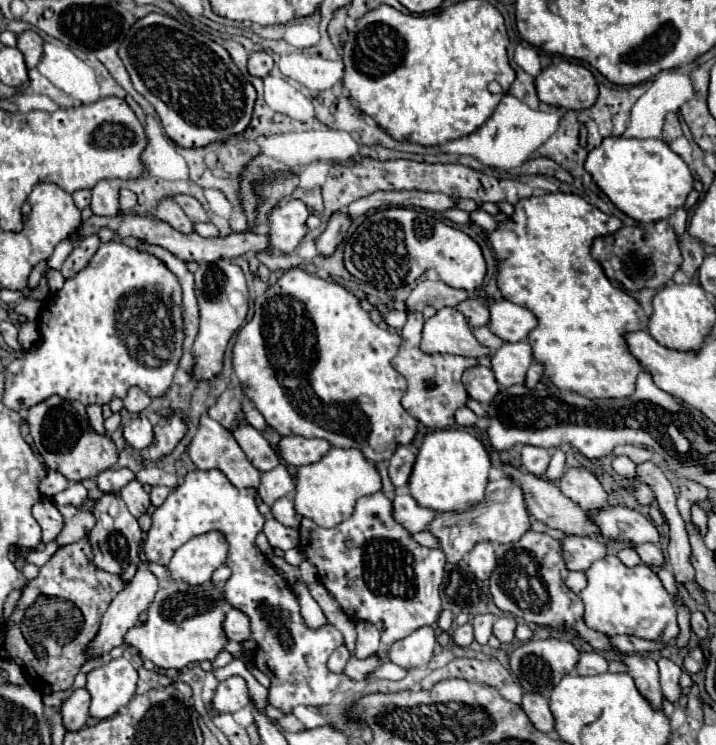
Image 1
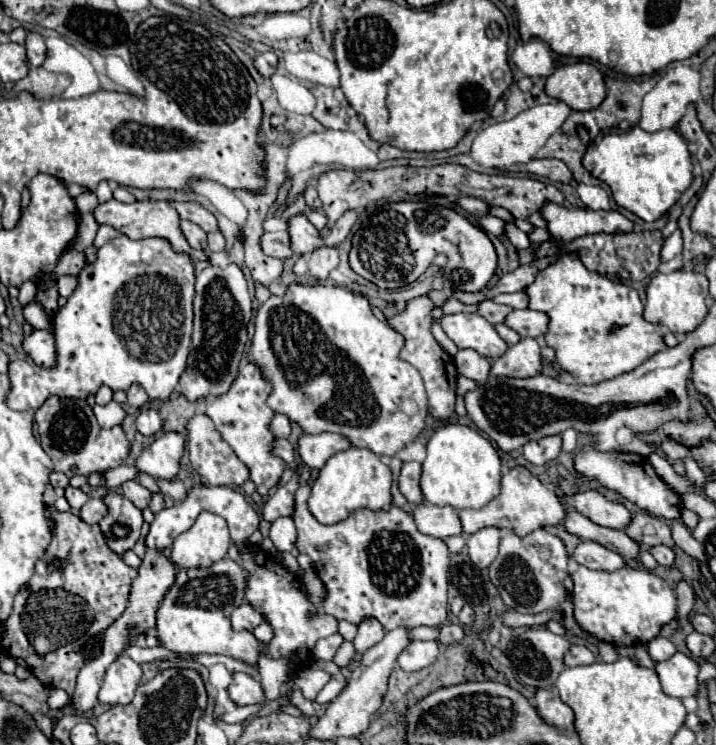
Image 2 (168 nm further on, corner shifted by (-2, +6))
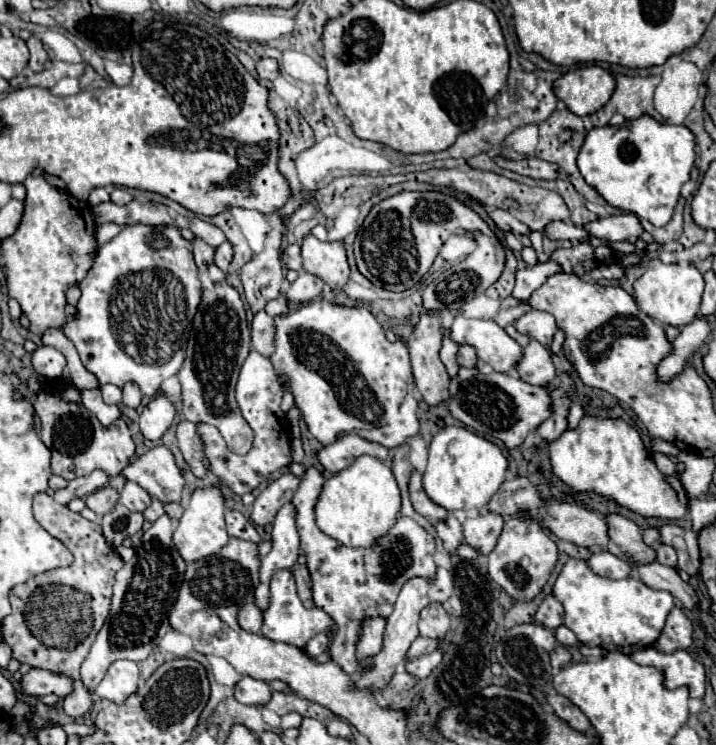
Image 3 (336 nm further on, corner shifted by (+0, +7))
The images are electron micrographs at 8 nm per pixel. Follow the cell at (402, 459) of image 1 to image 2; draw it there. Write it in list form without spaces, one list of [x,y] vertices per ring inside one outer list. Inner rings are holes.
[[[405,462],[401,476],[399,476],[399,488],[409,504],[423,504],[419,478],[421,478],[421,464],[419,462]]]

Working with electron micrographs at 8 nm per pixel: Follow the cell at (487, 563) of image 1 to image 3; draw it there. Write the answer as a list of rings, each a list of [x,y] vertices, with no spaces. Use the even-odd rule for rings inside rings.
[[[483,513],[463,523],[465,541],[477,549],[481,555],[489,555],[493,551],[503,527],[503,517],[497,513]]]

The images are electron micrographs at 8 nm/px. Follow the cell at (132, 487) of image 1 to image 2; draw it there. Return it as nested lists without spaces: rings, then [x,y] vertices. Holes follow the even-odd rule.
[[[129,480],[129,482],[125,482],[121,486],[121,490],[123,490],[123,496],[127,500],[131,500],[139,510],[145,510],[149,506],[149,502],[151,502],[151,492],[145,486],[141,486],[139,482]]]

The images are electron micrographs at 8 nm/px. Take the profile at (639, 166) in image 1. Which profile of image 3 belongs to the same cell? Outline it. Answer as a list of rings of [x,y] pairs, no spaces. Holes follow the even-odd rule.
[[[649,115],[633,119],[623,127],[597,127],[589,131],[577,167],[609,205],[635,213],[655,227],[669,223],[681,187],[689,181],[695,163],[695,137],[685,125],[663,125]]]

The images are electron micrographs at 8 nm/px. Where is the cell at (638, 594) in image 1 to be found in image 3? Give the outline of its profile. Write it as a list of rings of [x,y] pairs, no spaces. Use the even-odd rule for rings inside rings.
[[[569,559],[553,585],[553,595],[565,607],[565,625],[581,643],[625,655],[651,647],[661,635],[669,611],[675,607],[669,591],[651,589],[637,577],[619,581],[599,577],[589,571],[583,559]]]

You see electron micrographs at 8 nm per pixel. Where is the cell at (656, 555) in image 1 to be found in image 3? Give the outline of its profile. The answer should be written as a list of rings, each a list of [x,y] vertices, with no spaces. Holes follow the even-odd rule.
[[[659,545],[657,549],[655,549],[655,553],[657,553],[657,561],[661,563],[661,565],[667,565],[667,567],[677,567],[677,553],[675,553],[675,549],[673,547],[669,547],[669,545]]]

